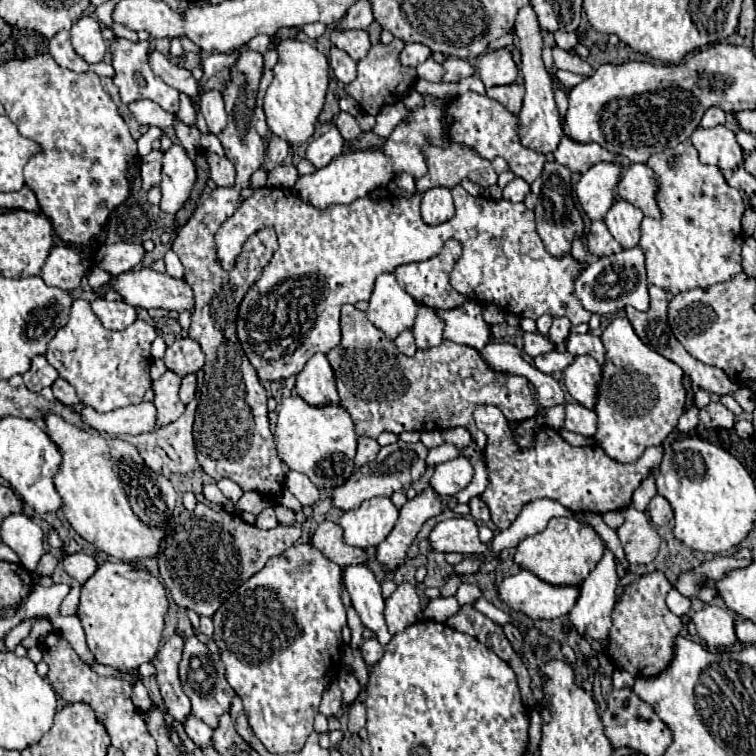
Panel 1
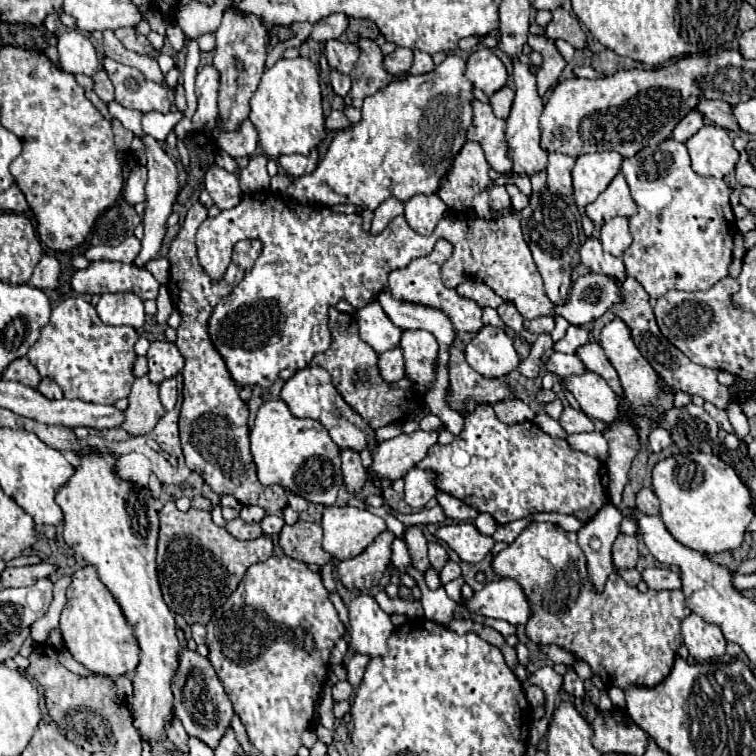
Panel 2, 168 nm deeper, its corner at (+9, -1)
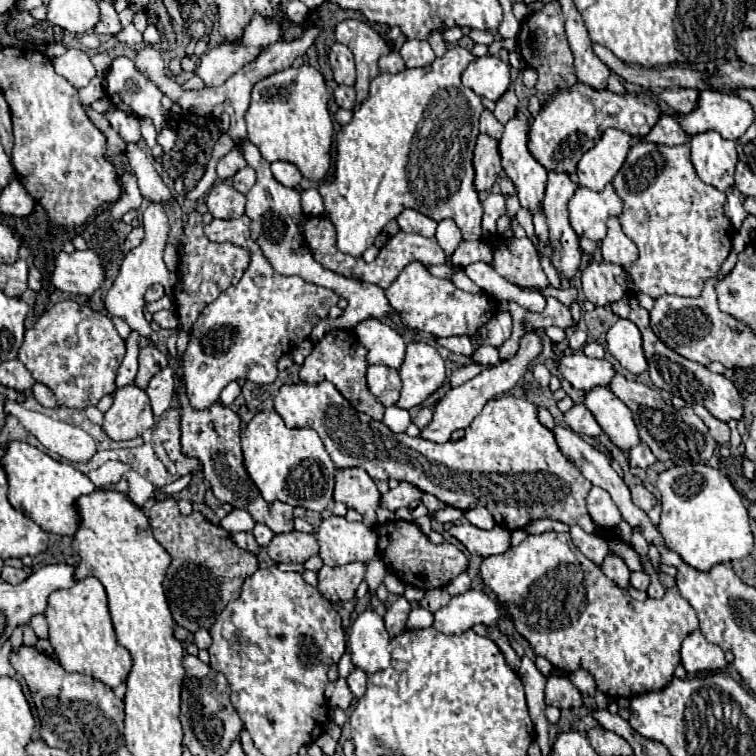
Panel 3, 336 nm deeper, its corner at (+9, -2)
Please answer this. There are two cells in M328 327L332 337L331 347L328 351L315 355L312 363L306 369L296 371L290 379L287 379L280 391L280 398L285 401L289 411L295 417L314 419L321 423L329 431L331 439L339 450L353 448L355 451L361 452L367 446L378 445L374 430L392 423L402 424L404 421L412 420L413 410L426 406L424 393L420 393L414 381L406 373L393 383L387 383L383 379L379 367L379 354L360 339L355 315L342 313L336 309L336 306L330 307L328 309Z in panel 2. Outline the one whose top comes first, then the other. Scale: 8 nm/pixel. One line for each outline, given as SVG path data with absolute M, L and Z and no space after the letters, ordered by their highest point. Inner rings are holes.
M336 306L330 307L328 327L332 337L331 347L328 351L315 355L310 366L323 367L328 371L339 395L363 418L370 430L412 420L413 410L426 406L424 393L420 393L408 374L403 374L401 379L393 383L387 383L383 379L379 367L379 354L360 339L355 315L342 313L336 309Z
M307 366L306 369L296 371L283 385L280 398L285 401L289 411L295 417L314 419L321 423L329 431L331 439L339 447L339 450L353 448L355 451L361 452L367 446L374 447L378 445L378 441L375 440L374 430L370 430L363 418L345 403L334 387L331 375L323 367Z

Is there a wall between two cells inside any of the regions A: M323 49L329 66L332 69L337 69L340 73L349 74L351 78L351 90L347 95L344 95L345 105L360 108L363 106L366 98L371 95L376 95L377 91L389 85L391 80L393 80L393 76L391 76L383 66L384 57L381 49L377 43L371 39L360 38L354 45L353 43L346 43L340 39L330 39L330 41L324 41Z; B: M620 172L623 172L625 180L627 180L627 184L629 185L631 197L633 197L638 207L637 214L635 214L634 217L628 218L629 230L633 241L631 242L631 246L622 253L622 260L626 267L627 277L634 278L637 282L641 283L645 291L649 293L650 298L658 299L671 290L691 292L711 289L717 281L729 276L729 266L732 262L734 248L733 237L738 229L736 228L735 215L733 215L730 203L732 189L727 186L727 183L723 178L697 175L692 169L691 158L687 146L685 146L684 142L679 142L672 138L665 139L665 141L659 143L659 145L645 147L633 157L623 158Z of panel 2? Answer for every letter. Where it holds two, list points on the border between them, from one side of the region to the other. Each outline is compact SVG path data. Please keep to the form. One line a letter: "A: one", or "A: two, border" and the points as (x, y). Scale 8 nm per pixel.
A: two, border (356, 43), (360, 55), (349, 73)
B: one

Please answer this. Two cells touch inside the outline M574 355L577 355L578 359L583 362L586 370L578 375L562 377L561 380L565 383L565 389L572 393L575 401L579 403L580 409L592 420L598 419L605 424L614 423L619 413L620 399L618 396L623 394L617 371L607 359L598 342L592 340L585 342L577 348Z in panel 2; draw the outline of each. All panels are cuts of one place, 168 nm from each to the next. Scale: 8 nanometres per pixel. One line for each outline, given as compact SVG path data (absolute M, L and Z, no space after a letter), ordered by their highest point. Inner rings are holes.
M592 340L585 342L581 347L577 348L574 355L577 355L578 359L583 362L586 370L591 370L593 373L601 375L601 378L605 379L616 395L620 396L623 394L618 373L609 362L609 359L607 359L603 348L599 346L598 342L593 342Z
M585 370L578 375L562 377L561 380L588 417L605 424L614 423L619 413L620 399L601 375Z

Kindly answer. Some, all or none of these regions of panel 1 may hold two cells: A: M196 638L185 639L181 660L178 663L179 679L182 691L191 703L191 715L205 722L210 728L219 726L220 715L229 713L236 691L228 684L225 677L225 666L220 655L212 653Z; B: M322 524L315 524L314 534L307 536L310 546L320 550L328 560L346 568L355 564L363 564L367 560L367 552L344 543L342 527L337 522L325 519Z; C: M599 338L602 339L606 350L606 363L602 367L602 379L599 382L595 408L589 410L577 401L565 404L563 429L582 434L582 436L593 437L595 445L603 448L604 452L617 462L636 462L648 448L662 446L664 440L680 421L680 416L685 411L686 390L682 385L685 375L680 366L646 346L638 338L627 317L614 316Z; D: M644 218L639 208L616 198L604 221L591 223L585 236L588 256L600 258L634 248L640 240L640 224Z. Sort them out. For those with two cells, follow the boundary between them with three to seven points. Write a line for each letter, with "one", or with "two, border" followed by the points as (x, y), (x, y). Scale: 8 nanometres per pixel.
A: one
B: one
C: two, border (593, 408), (596, 414), (596, 430), (593, 437)
D: two, border (604, 221), (606, 229), (623, 248)

